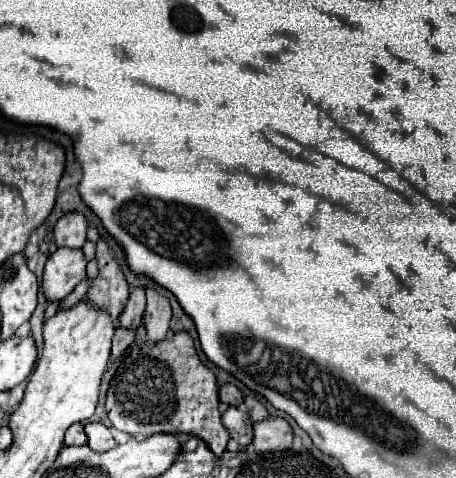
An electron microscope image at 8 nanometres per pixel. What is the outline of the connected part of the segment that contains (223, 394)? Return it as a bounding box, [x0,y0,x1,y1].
[220,384,244,406]

